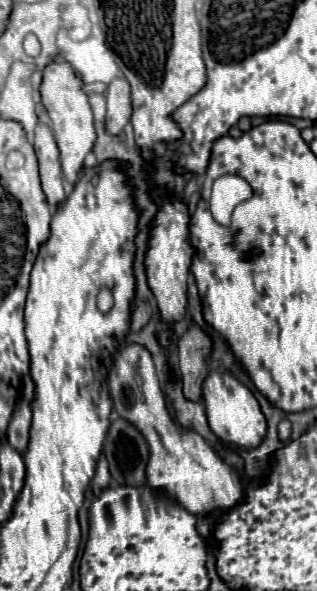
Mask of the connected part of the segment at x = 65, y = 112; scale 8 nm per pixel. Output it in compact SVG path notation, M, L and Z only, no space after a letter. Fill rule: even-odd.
M51 60L43 68L43 80L41 80L39 92L41 92L41 104L47 110L47 116L51 120L51 128L61 152L61 168L65 172L65 178L71 184L75 184L75 180L79 178L83 170L83 160L95 142L93 110L83 90L83 80L77 76L75 68L67 60Z

